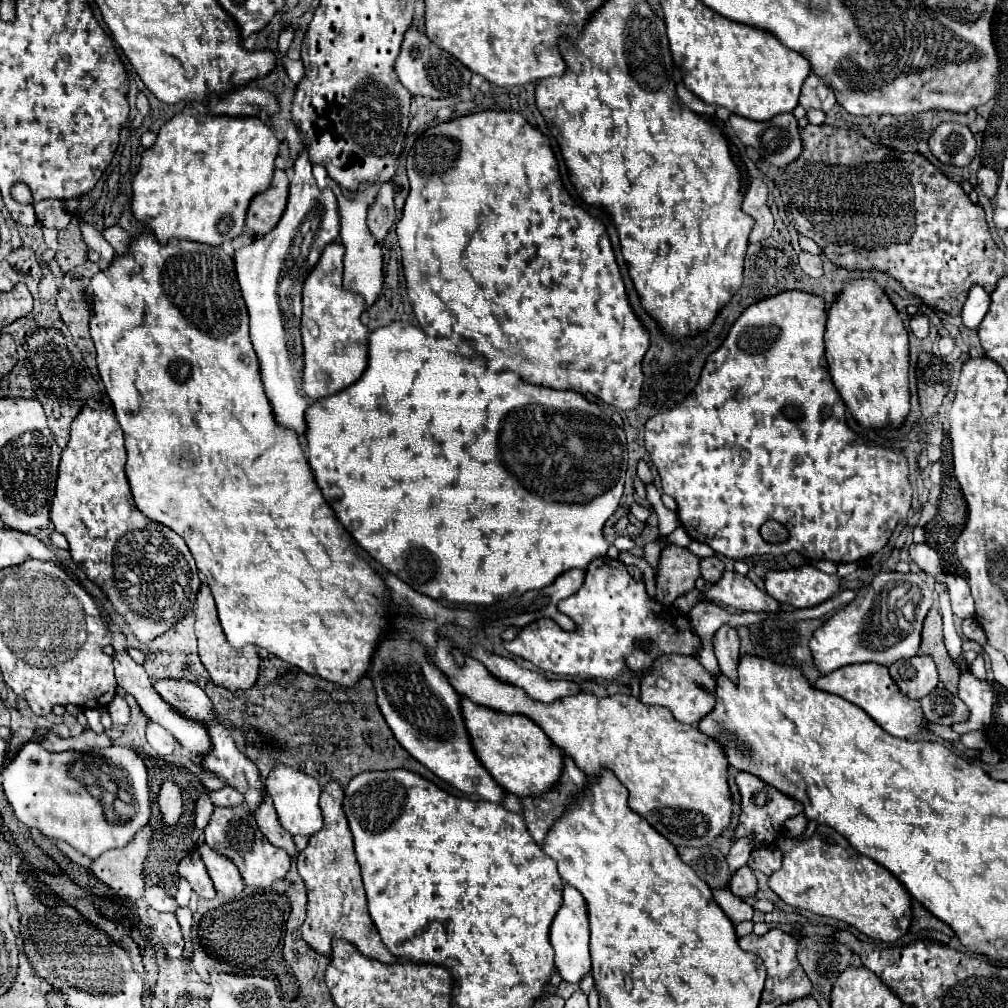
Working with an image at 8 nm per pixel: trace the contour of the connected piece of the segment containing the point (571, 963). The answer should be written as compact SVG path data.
M565 885L565 889L563 889L563 905L553 919L549 937L551 937L551 945L555 949L555 967L565 983L579 983L585 975L591 973L591 959L589 959L589 947L587 947L589 945L587 907L585 907L583 895L569 885Z

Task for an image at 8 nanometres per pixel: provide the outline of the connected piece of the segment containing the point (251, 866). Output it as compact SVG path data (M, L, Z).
M245 805L231 807L231 809L215 809L209 819L209 825L205 827L205 843L213 847L217 853L227 855L239 867L241 877L249 887L268 890L274 881L285 877L291 867L291 857L287 855L287 851L271 845L269 839L265 839L249 807Z

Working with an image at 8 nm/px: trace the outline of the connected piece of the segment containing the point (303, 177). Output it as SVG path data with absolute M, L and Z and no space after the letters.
M303 151L293 169L293 179L291 179L291 189L289 189L289 203L287 209L279 221L279 225L263 235L261 239L255 239L251 245L241 247L233 253L235 259L235 271L239 279L239 287L245 299L245 305L249 309L249 327L251 327L251 343L259 359L259 369L261 369L261 381L265 387L265 395L271 403L273 415L277 425L287 427L295 431L299 439L307 435L307 407L311 405L311 399L301 387L301 375L303 375L303 343L301 343L301 291L303 283L309 277L311 269L319 261L325 245L333 243L339 235L339 219L337 219L337 199L331 189L325 189L323 193L319 191L315 177L311 175L311 163L307 159L307 153Z

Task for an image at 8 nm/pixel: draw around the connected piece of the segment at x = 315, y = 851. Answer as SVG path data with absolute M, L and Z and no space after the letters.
M329 781L323 787L321 811L323 829L309 837L309 845L297 857L297 869L301 879L305 881L309 895L307 919L301 927L301 935L317 953L325 957L331 957L333 939L345 939L349 943L355 943L371 959L395 963L397 957L383 945L367 911L367 897L355 859L355 843L347 817L343 813L343 787L337 781Z

